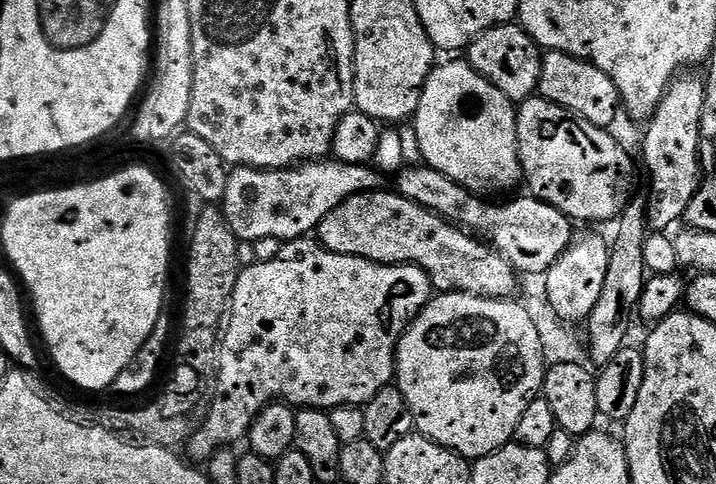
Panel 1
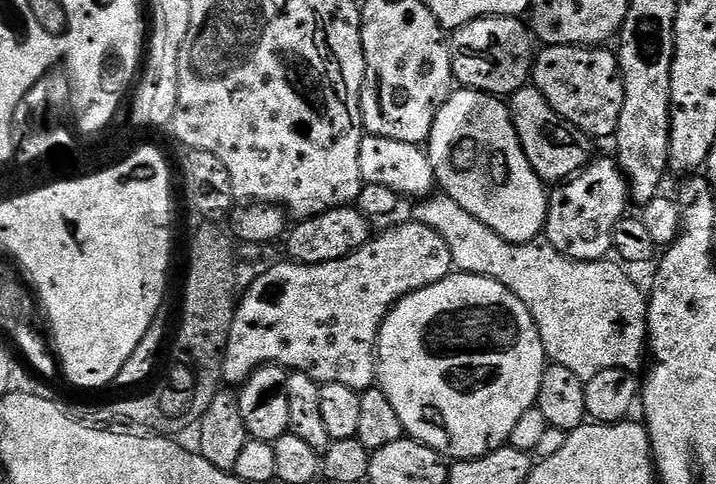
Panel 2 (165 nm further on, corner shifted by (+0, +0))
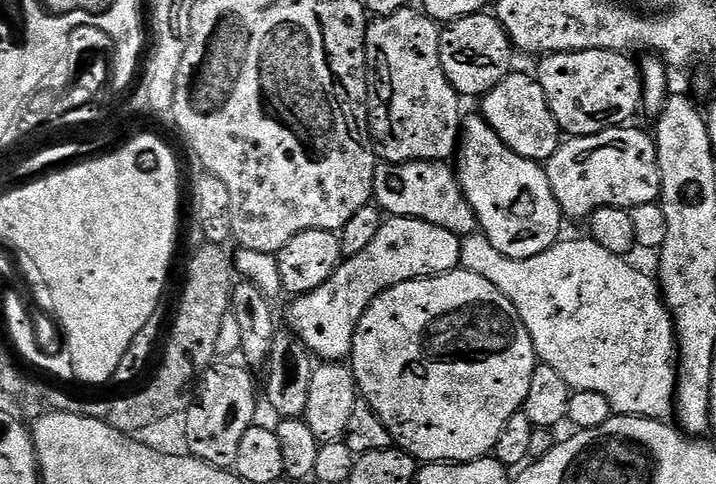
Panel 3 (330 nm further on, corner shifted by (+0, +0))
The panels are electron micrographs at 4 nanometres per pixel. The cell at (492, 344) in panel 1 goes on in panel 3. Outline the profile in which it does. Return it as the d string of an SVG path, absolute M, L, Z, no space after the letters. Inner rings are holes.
M463 270L447 272L441 276L427 276L425 280L402 282L398 286L387 288L382 295L374 298L374 302L368 307L366 314L362 314L358 322L350 357L350 367L356 379L359 395L375 410L378 418L382 418L386 430L390 430L393 441L405 452L416 457L417 461L450 464L465 464L471 460L481 460L495 449L506 422L510 422L510 418L514 418L514 414L523 409L526 394L530 394L530 378L534 378L537 363L534 342L518 310L514 310L510 298L506 298L502 290L486 282L486 278Z

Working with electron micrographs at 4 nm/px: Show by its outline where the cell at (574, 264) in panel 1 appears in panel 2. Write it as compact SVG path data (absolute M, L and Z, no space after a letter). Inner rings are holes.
M593 159L575 176L551 189L546 225L547 243L572 260L605 259L613 251L614 230L629 208L628 179L624 177L619 163L615 159Z

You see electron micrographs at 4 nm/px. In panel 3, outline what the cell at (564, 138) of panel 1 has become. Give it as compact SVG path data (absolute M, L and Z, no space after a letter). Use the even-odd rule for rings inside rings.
M520 70L513 71L494 90L490 90L482 98L482 115L488 125L502 138L510 150L514 150L522 158L537 162L547 160L560 149L562 133L556 125L554 114L546 102L546 94L542 90L539 79L523 76Z

